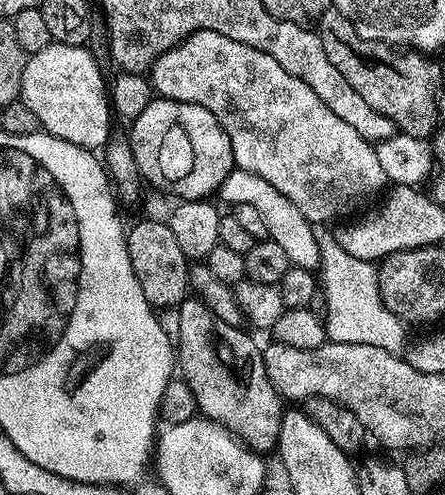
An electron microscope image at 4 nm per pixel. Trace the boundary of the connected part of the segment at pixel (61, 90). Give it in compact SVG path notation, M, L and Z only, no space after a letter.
M54 42L32 53L25 62L19 100L35 113L49 135L80 148L101 150L111 139L111 100L107 95L107 80L101 77L101 68L89 50L85 46L76 48Z

